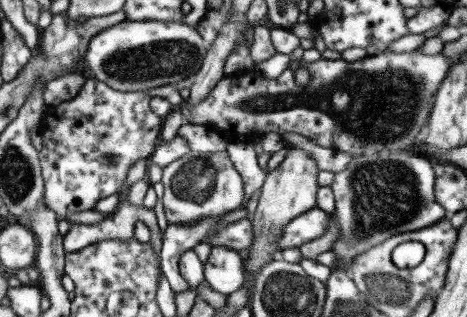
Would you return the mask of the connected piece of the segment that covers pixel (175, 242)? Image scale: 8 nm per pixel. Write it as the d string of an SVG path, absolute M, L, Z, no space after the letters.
M209 216L201 218L191 227L180 225L168 225L162 237L163 245L160 256L160 269L169 280L172 290L176 293L189 289L189 284L180 274L178 263L182 253L189 251L198 243L204 241L207 232L217 226L221 216Z

